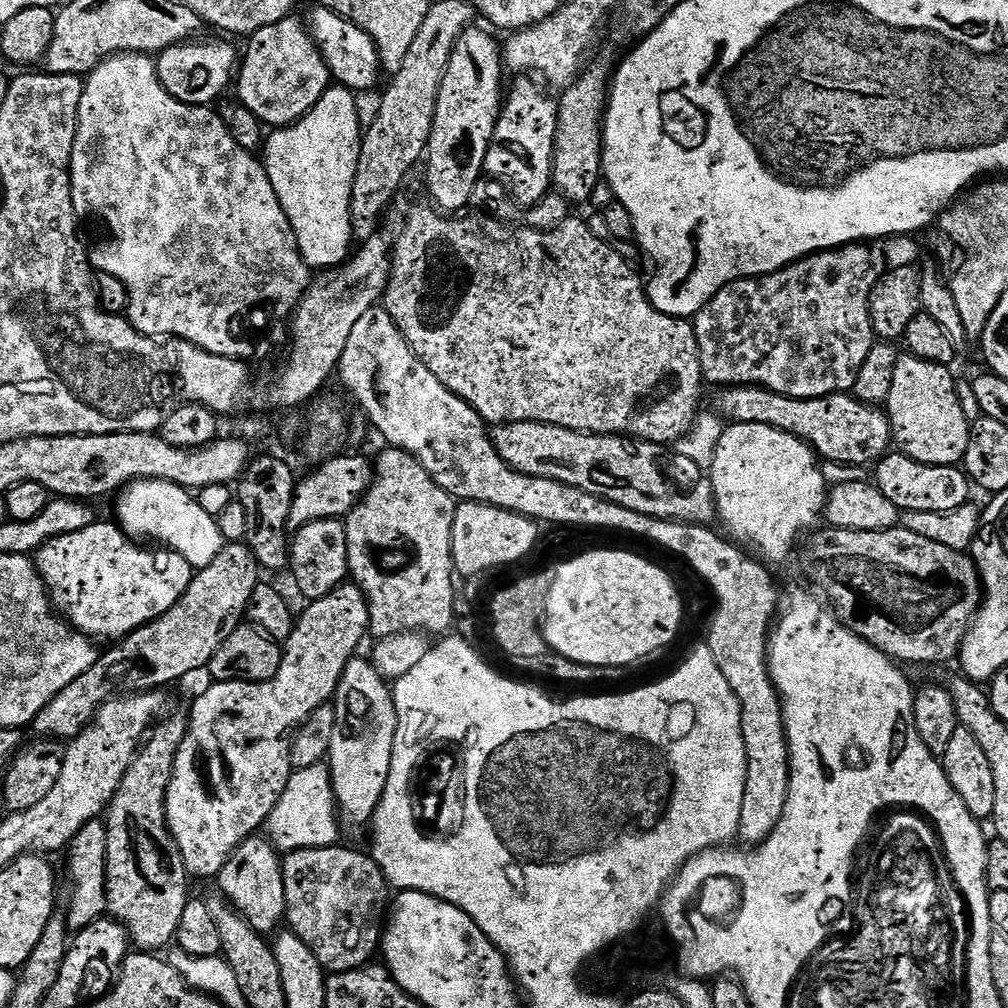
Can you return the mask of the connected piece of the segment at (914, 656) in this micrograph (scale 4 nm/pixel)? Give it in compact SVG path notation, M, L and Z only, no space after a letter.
M831 526L825 529L825 532L817 531L817 536L804 548L804 572L816 583L815 591L827 601L840 622L868 640L879 652L905 665L955 661L961 639L982 598L971 555L950 550L950 546L941 546L939 542L930 542L930 538L922 538L902 526L877 532Z

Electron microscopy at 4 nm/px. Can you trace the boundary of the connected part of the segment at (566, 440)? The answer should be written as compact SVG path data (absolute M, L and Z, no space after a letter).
M514 422L498 424L491 429L492 445L498 454L514 470L527 476L550 478L562 482L566 486L574 486L586 490L586 494L594 494L622 506L626 510L634 510L643 516L655 520L676 520L680 524L702 524L712 526L717 523L716 495L711 483L696 484L689 492L683 492L676 484L668 481L664 468L660 465L661 445L647 442L629 442L625 437L615 434L597 434L595 432L575 432L562 426L543 424L542 422Z

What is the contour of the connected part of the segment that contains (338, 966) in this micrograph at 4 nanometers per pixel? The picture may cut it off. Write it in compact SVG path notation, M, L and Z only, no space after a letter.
M333 846L331 848L295 848L283 857L284 866L284 885L286 886L286 917L287 927L294 934L298 934L298 938L302 938L302 942L306 942L306 946L310 946L310 950L314 950L314 958L318 958L318 962L329 972L349 972L355 968L365 967L373 959L372 956L377 955L378 949L382 944L382 929L386 923L386 913L390 907L390 885L388 879L382 874L382 870L378 866L378 862L367 851L359 852L356 848L340 848L341 846Z

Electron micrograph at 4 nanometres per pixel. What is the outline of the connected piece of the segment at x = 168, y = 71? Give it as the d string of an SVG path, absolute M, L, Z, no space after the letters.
M227 39L224 40L204 40L201 44L185 42L159 53L155 61L162 86L166 86L168 93L183 104L208 106L213 103L211 100L219 101L238 64L238 52L227 44Z

